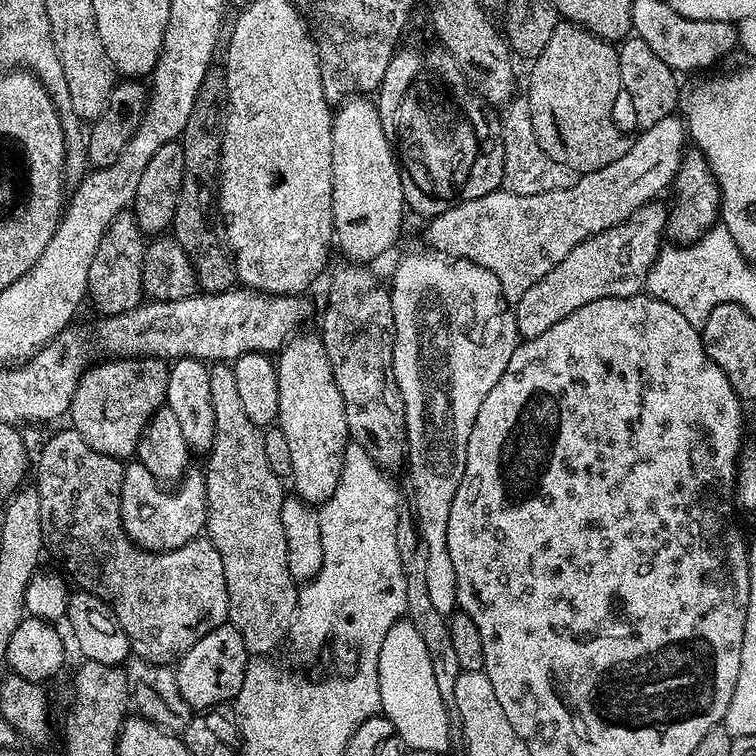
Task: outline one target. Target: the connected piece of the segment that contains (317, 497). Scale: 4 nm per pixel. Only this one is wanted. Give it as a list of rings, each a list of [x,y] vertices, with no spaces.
[[[301,330],[285,340],[274,363],[278,374],[278,426],[286,434],[286,447],[290,449],[290,483],[296,487],[293,488],[295,495],[301,500],[319,506],[338,490],[350,437],[342,390],[334,382],[326,346],[315,331],[308,331]]]

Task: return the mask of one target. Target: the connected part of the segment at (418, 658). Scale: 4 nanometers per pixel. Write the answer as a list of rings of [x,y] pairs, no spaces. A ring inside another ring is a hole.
[[[398,619],[390,630],[386,630],[376,661],[380,712],[394,726],[401,745],[409,750],[421,748],[429,754],[446,751],[452,744],[454,720],[446,702],[442,702],[442,693],[438,691],[430,650],[426,650],[426,642],[422,642],[422,634],[418,634],[411,620]]]

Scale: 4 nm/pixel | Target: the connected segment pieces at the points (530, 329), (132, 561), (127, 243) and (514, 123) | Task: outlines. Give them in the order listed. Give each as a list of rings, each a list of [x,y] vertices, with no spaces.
[[[660,202],[644,204],[630,218],[618,226],[602,230],[602,234],[578,242],[546,278],[534,282],[520,301],[514,305],[516,330],[524,340],[538,338],[538,334],[550,330],[554,322],[562,322],[566,314],[574,314],[578,306],[586,302],[598,302],[598,298],[626,298],[644,292],[644,283],[650,266],[654,266],[656,256],[666,240],[668,208]]]
[[[65,426],[61,432],[56,432],[44,445],[40,448],[40,457],[34,460],[34,476],[36,472],[36,480],[34,486],[40,492],[40,501],[42,502],[42,534],[47,551],[53,552],[60,559],[59,567],[63,569],[69,577],[70,575],[76,579],[75,587],[85,592],[93,592],[98,598],[102,598],[102,602],[106,602],[110,606],[110,610],[118,618],[118,622],[122,626],[122,630],[126,630],[126,638],[128,639],[128,647],[133,653],[140,655],[141,661],[149,664],[167,664],[179,661],[181,656],[185,656],[192,649],[194,642],[198,642],[202,638],[206,638],[206,634],[210,634],[210,630],[220,628],[226,623],[228,618],[228,595],[226,594],[226,574],[222,570],[222,554],[218,554],[216,547],[212,545],[211,540],[207,538],[197,538],[186,542],[186,546],[178,546],[169,552],[147,552],[145,548],[140,548],[134,541],[128,537],[126,530],[122,526],[122,518],[120,517],[120,495],[122,494],[122,478],[124,477],[125,461],[118,456],[110,454],[98,454],[98,450],[94,450],[82,438],[82,434],[78,434],[75,428]]]
[[[128,210],[118,213],[114,222],[110,222],[106,234],[102,234],[102,242],[98,242],[98,251],[94,253],[94,262],[90,262],[87,299],[90,304],[92,300],[101,317],[126,314],[126,310],[134,310],[141,304],[145,247],[146,233],[138,226],[135,215]]]
[[[517,95],[503,109],[500,133],[504,147],[503,191],[529,196],[546,194],[554,190],[566,190],[574,186],[578,173],[570,170],[570,166],[562,166],[562,162],[554,162],[554,158],[550,158],[550,154],[546,154],[546,150],[538,146],[538,138],[534,138],[534,122],[530,122],[530,102],[527,95]]]

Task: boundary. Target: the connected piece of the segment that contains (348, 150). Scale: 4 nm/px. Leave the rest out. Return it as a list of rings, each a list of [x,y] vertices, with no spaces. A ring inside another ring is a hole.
[[[363,95],[344,101],[332,118],[332,226],[334,240],[349,261],[371,265],[396,244],[404,224],[401,166],[382,130],[375,103]]]

